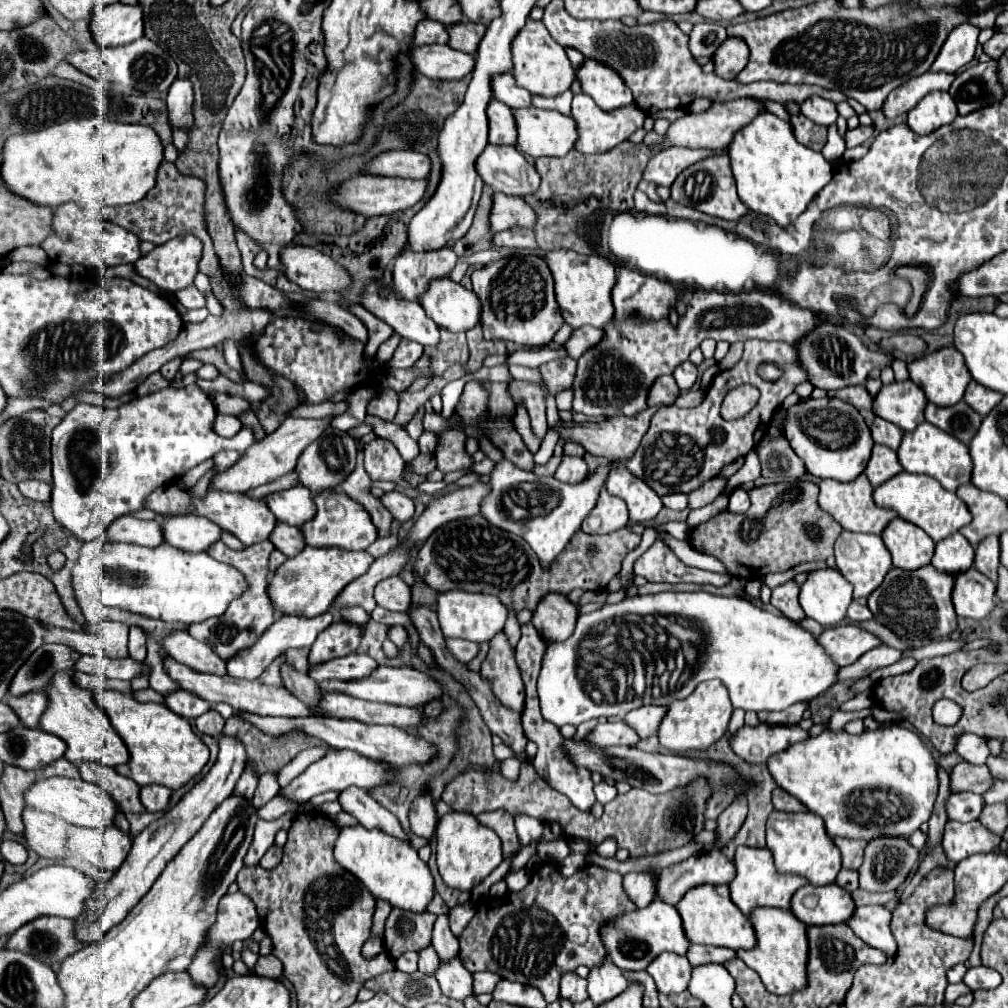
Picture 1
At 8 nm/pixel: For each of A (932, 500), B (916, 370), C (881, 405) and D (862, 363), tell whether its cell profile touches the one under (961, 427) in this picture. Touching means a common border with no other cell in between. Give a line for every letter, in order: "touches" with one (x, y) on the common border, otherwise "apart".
A: apart
B: touches (945, 406)
C: touches (924, 411)
D: apart

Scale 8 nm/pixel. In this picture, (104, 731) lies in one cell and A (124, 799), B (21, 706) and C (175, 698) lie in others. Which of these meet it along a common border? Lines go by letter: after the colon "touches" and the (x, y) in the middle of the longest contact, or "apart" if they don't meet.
A: touches (97, 763)
B: touches (46, 709)
C: apart

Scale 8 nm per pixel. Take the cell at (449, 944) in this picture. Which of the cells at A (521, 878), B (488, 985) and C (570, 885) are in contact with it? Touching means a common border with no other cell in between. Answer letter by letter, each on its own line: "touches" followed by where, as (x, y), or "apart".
A: apart
B: apart
C: touches (458, 946)

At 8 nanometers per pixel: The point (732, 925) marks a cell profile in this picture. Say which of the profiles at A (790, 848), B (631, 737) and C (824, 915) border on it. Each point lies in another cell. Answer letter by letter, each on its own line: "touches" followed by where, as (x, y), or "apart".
A: apart
B: apart
C: apart

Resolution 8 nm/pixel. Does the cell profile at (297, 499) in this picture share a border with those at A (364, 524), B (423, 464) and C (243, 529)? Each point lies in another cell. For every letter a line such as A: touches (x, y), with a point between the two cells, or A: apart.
A: touches (314, 513)
B: apart
C: touches (269, 509)

